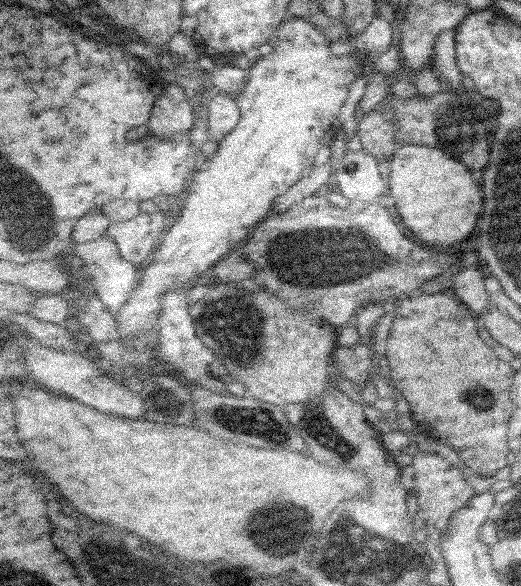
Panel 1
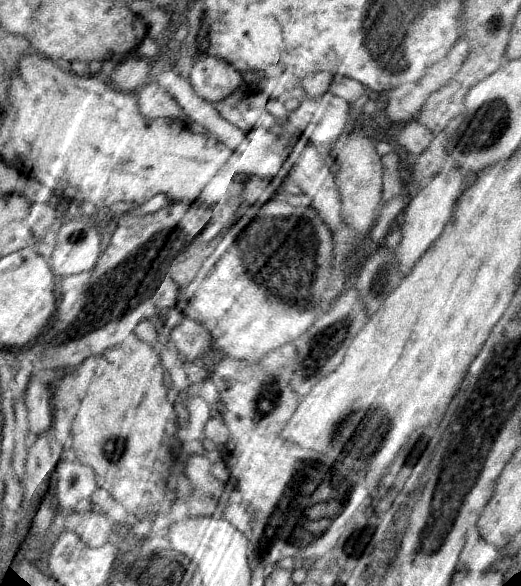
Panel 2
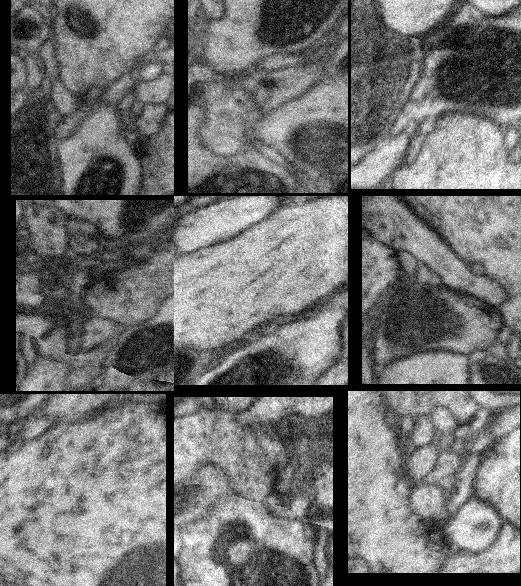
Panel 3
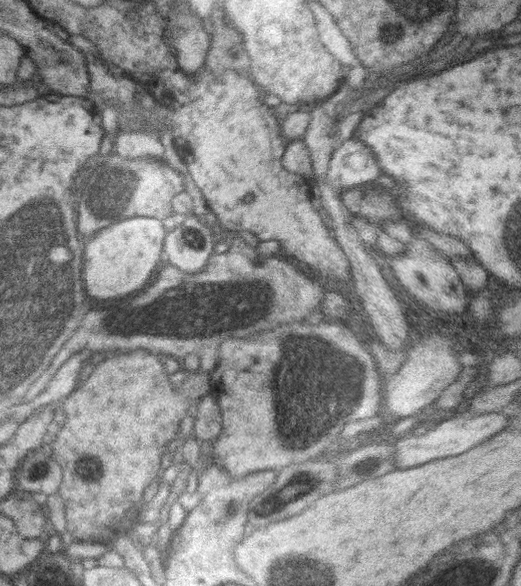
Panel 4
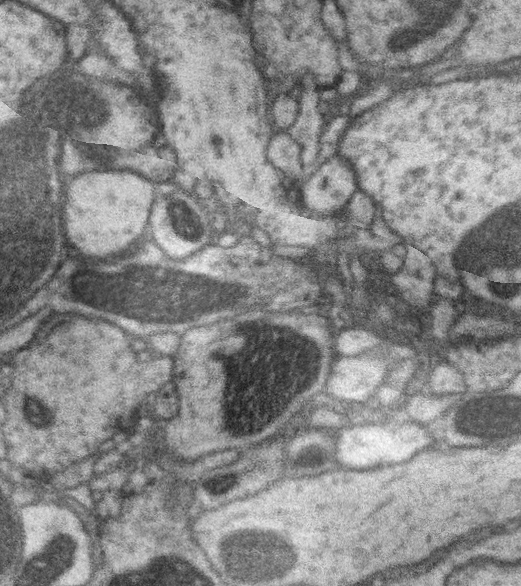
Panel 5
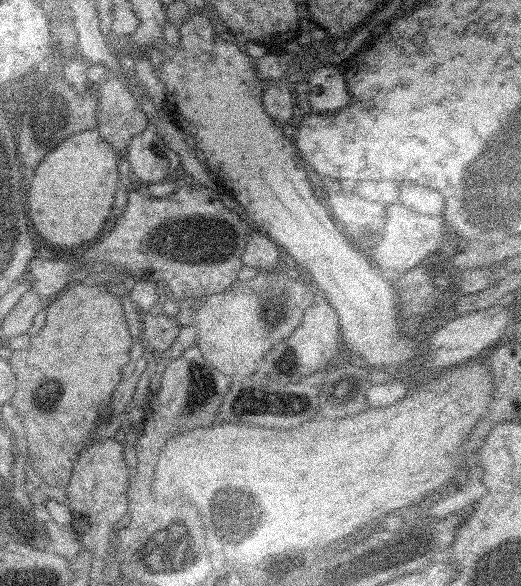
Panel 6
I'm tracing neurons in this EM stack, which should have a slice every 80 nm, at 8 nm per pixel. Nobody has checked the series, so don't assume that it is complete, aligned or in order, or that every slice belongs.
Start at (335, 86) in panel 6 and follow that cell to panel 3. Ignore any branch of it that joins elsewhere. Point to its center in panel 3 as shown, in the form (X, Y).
(474, 527)

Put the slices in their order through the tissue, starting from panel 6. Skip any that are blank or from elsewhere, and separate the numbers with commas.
6, 1, 2, 4, 5, 3

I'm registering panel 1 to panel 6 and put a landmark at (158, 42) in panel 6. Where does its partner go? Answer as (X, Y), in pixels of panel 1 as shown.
(343, 64)

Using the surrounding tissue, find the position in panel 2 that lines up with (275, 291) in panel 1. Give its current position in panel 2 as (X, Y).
(219, 236)

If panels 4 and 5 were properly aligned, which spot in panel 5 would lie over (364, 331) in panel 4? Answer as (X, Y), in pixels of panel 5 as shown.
(335, 320)

